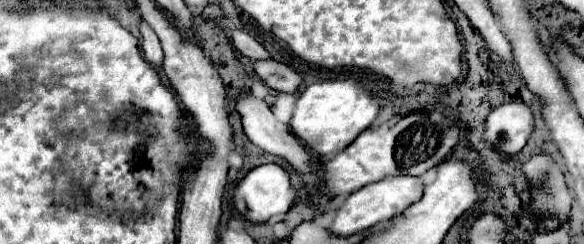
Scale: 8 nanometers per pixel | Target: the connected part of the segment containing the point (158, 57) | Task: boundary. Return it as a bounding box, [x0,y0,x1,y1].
[141,21,163,73]

